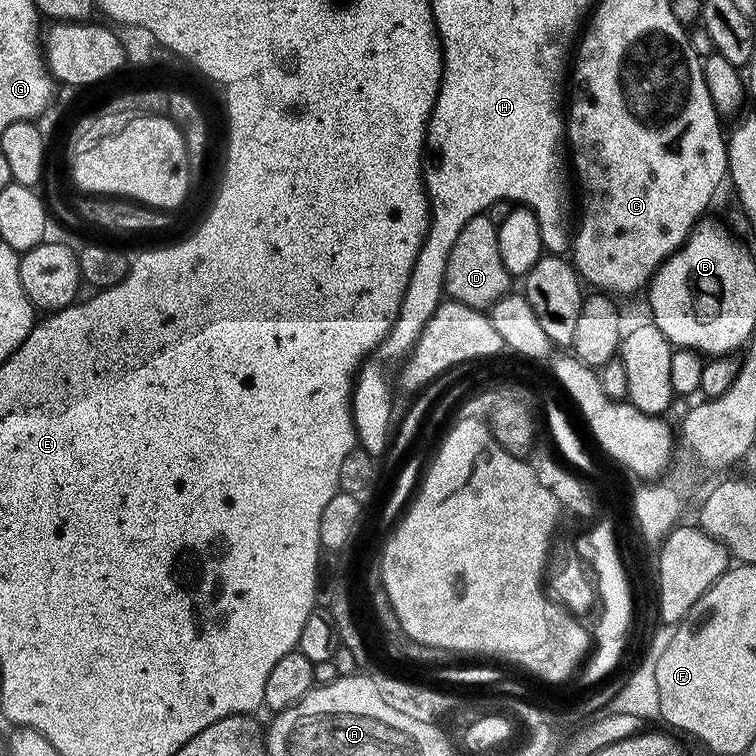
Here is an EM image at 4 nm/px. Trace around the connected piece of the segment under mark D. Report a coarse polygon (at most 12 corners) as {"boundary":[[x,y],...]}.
{"boundary":[[470,218],[450,250],[444,290],[481,310],[510,292],[498,224]]}

